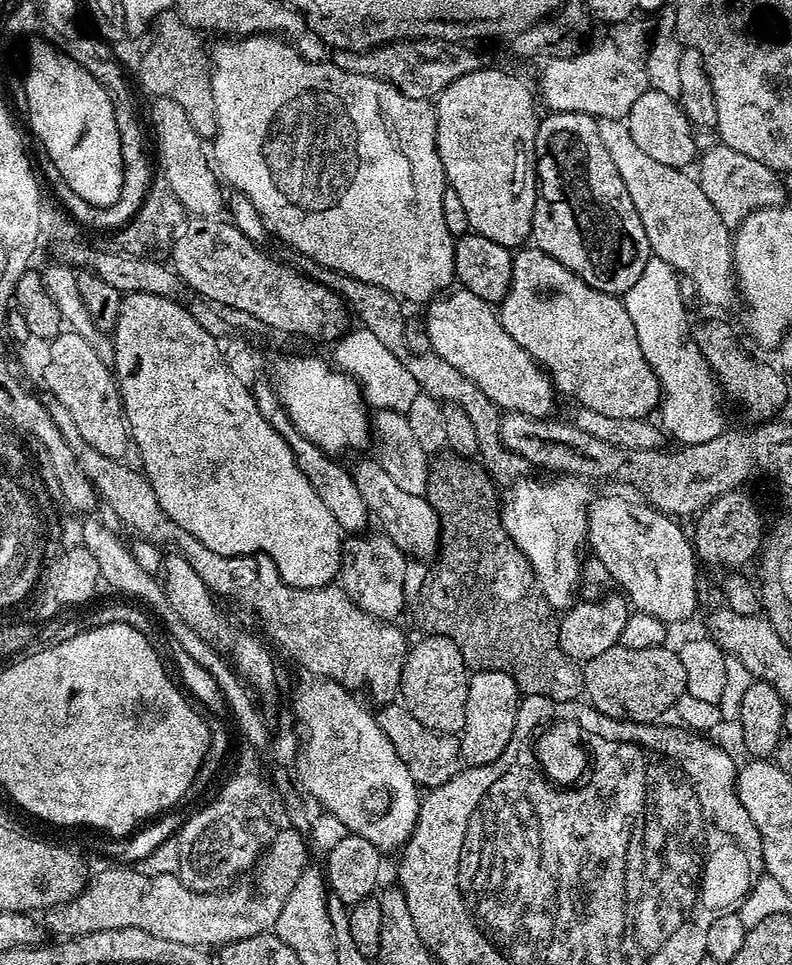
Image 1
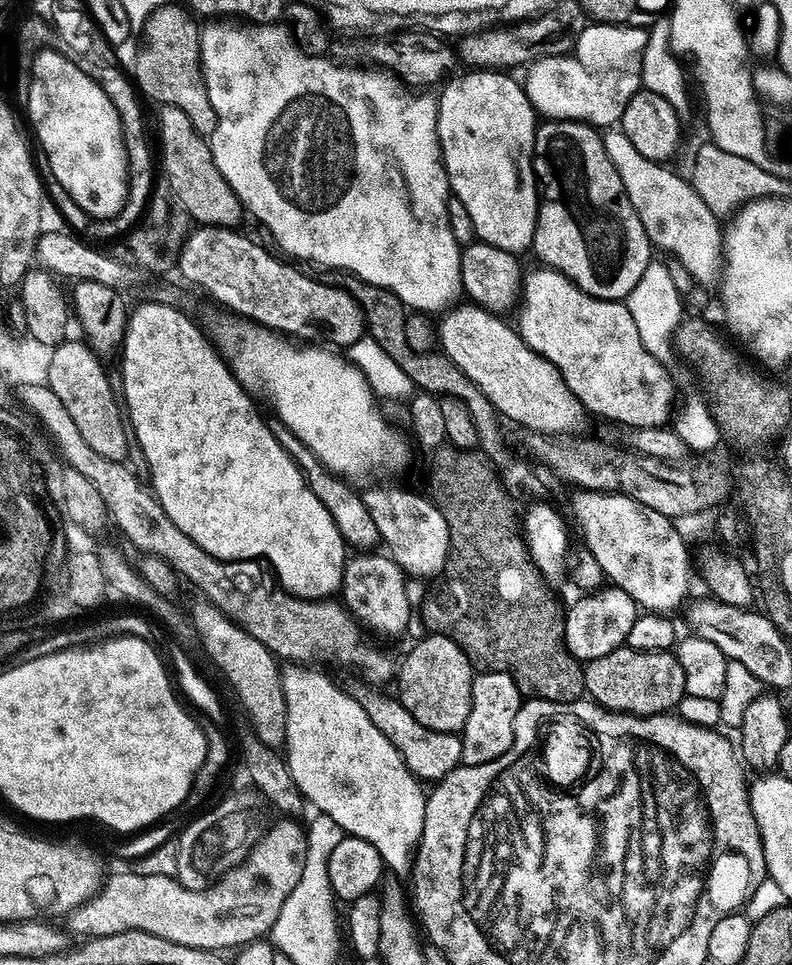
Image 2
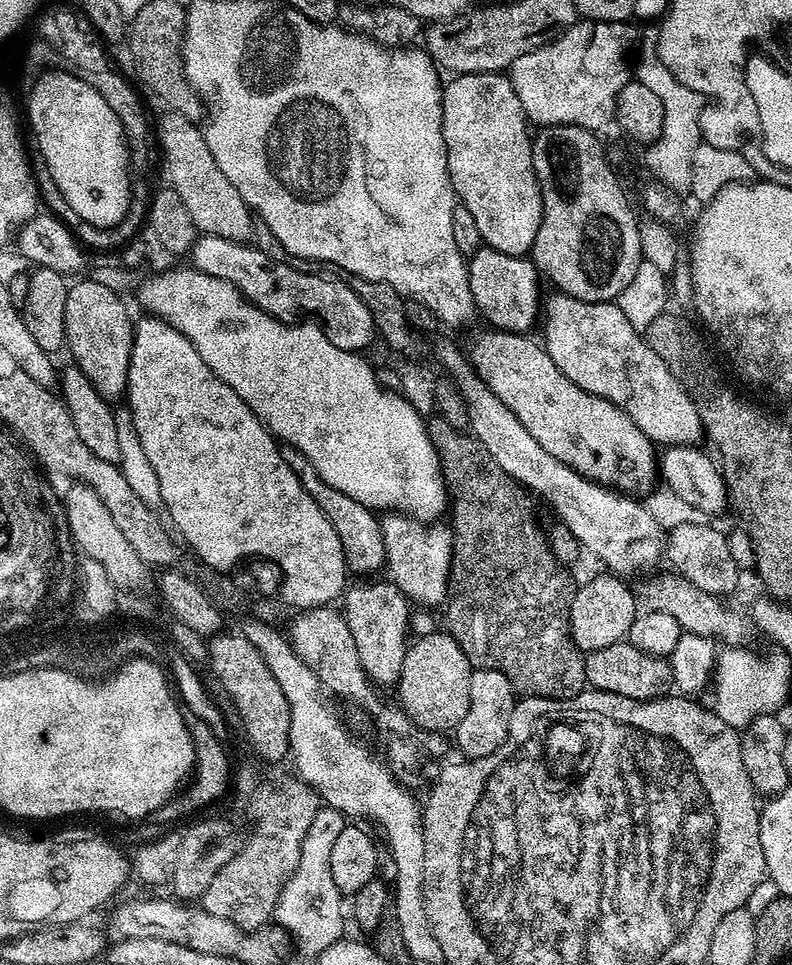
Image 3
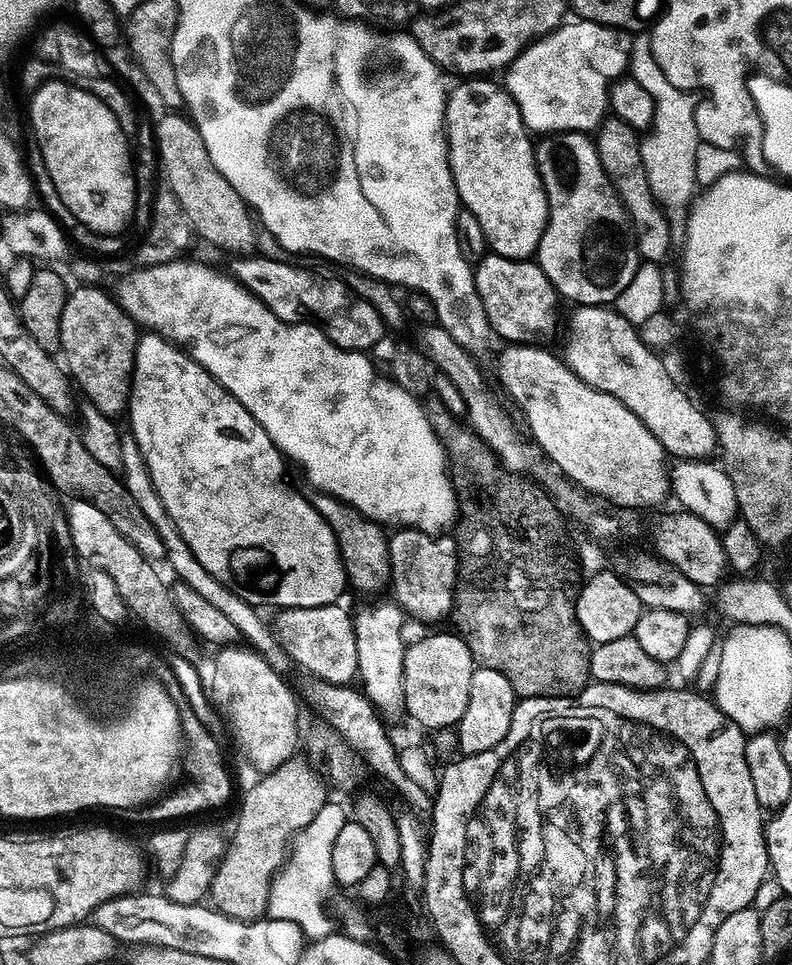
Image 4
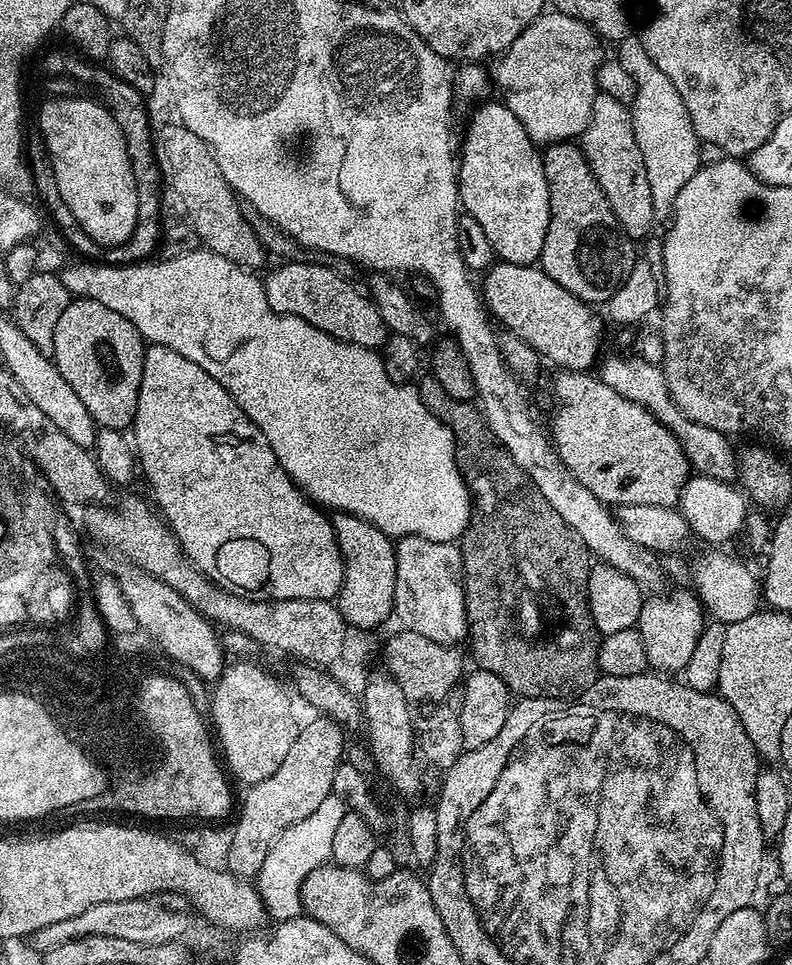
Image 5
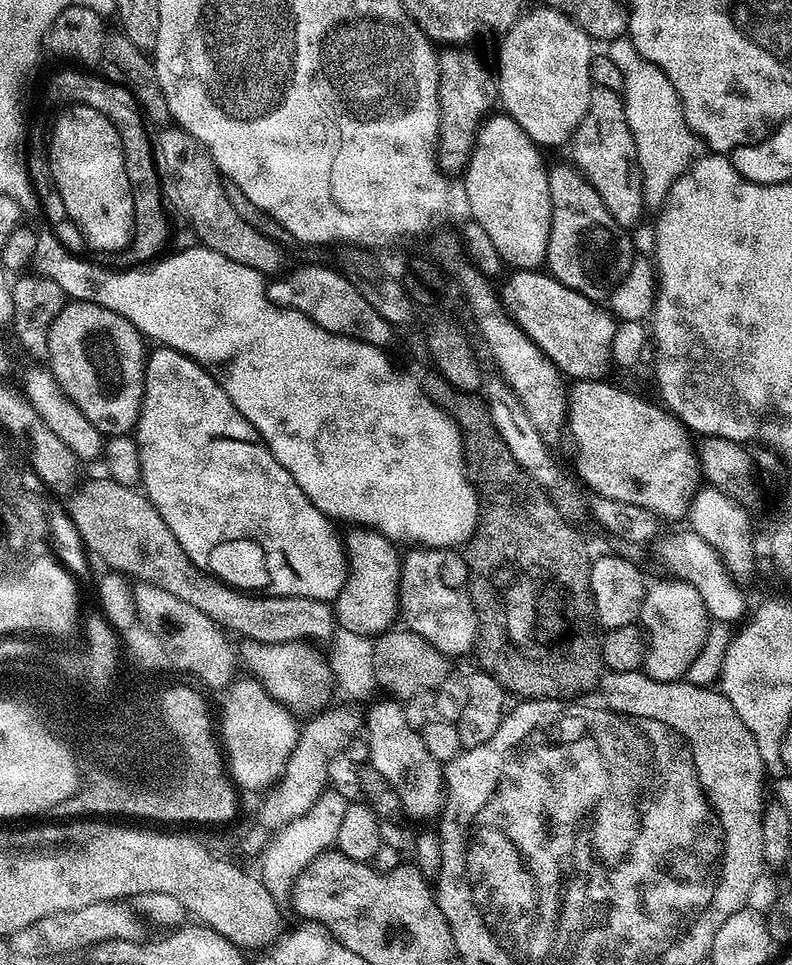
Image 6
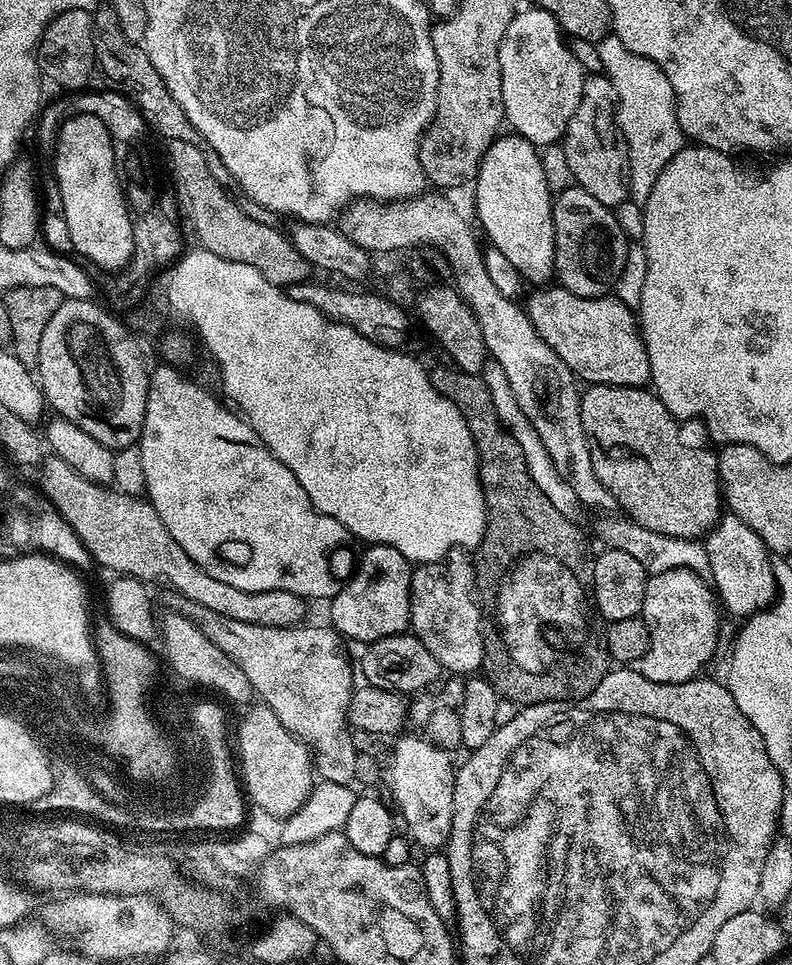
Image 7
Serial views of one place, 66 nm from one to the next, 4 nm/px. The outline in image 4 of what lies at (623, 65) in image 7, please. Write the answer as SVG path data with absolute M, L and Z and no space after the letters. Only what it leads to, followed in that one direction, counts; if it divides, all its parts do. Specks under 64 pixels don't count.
M633 35L632 48L628 52L627 71L650 94L652 99L652 119L650 127L640 140L642 166L648 164L646 172L652 172L650 190L652 192L690 192L697 195L695 178L695 150L701 139L696 125L696 104L689 93L678 90L670 83L670 78L662 74L662 66L652 53L652 42L647 35Z

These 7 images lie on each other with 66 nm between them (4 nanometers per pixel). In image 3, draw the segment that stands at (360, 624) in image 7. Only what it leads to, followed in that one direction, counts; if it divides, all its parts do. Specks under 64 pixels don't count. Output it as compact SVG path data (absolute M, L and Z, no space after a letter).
M285 447L283 449L284 461L294 470L294 474L299 476L306 494L318 502L318 510L326 514L330 526L334 526L334 534L338 534L338 542L342 542L342 554L348 567L349 573L358 575L360 578L368 578L385 567L386 564L386 542L382 538L380 529L380 516L375 511L362 502L354 502L347 494L342 494L342 490L334 490L334 486L326 486L322 478L310 466L310 462L302 455L297 448Z

